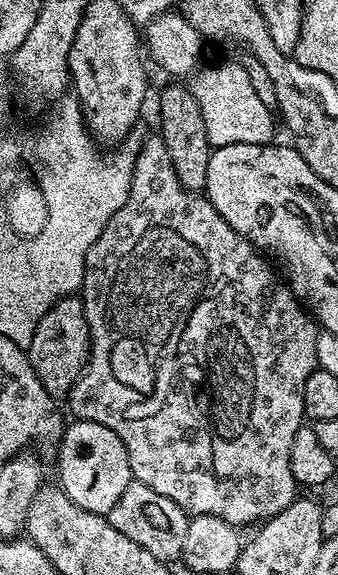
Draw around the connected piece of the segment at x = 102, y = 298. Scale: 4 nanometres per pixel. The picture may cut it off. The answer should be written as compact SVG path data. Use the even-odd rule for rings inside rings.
M152 133L145 143L139 144L136 152L126 203L112 214L84 258L82 298L90 350L84 372L66 396L68 407L76 419L89 419L98 425L106 425L106 429L118 436L128 454L135 482L150 485L154 493L170 497L170 501L177 503L189 516L222 517L222 521L237 529L243 528L243 523L255 524L257 521L273 519L298 498L298 484L294 481L294 473L290 473L290 445L294 443L294 433L298 433L298 429L306 423L302 385L306 383L306 377L310 377L310 373L318 367L317 324L300 300L292 294L287 282L282 281L275 270L272 272L267 262L269 260L247 239L230 229L228 222L216 212L208 198L186 190L182 181L178 181L178 173L174 173L174 165L170 165L166 145L159 134Z

